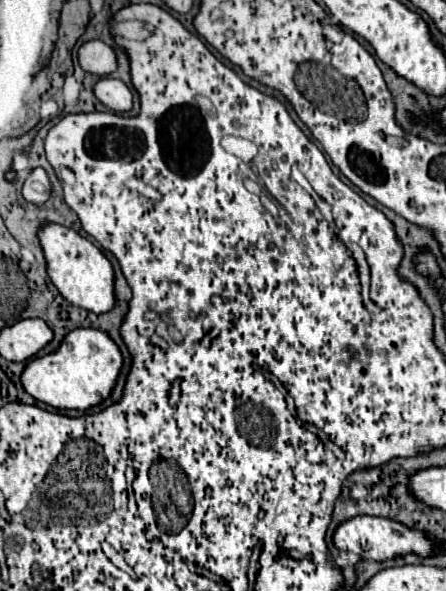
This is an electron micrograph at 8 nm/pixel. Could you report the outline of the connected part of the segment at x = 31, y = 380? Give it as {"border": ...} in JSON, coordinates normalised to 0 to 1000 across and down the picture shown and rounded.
{"border":[[[182,553],[159,560],[123,597],[61,614],[47,635],[47,648],[56,662],[92,682],[105,682],[123,692],[191,695],[222,685],[249,668],[253,655],[262,651],[271,621],[276,597],[262,580],[235,560]]]}

